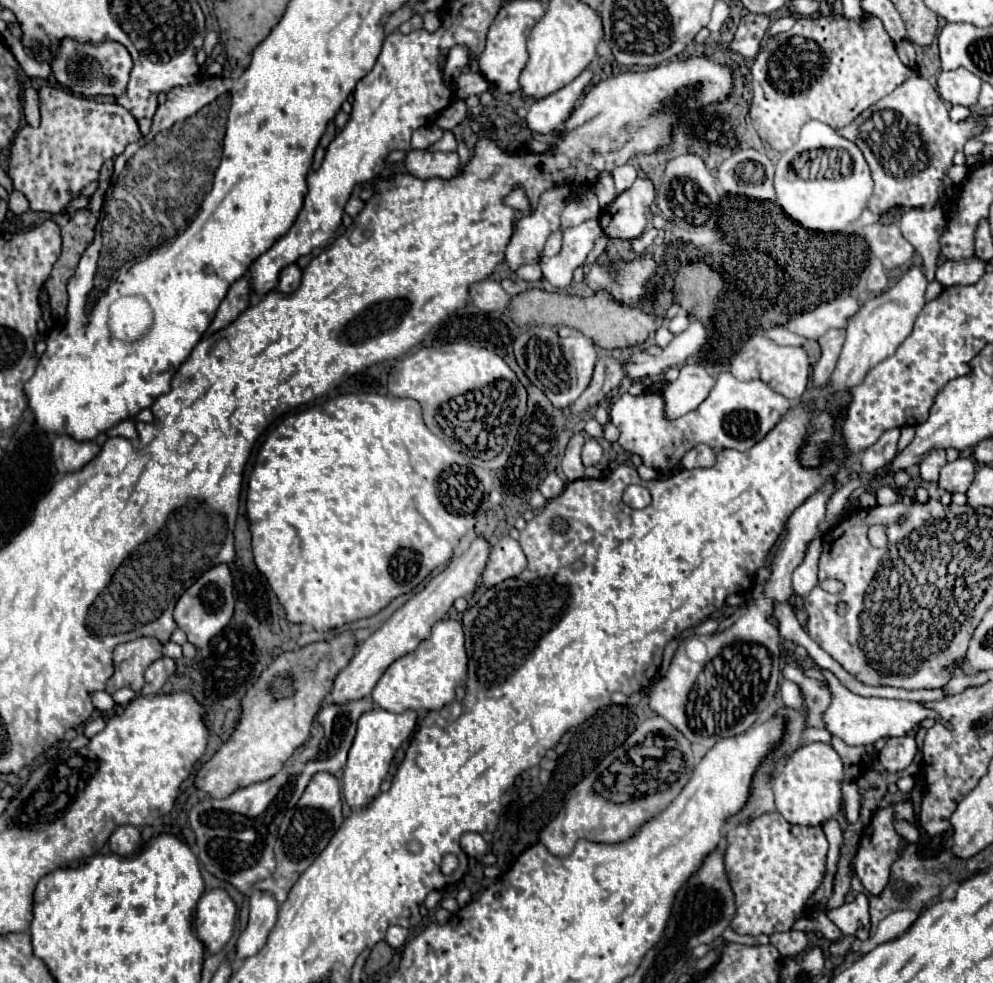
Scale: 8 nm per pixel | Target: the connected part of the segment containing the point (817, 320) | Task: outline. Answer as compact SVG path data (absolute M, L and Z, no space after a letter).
M854 296L836 298L832 302L820 304L812 312L792 316L788 320L786 328L804 338L818 340L830 328L846 328L848 318L852 318L852 314L856 314L856 310L860 310L860 302Z

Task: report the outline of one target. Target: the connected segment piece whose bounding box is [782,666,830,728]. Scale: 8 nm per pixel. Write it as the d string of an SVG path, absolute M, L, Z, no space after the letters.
M784 666L782 670L786 680L792 680L800 686L802 694L804 694L804 702L808 706L808 716L810 716L810 724L814 724L816 728L822 728L822 712L824 708L830 704L830 688L826 682L822 680L814 680L814 678L806 678L802 674L800 668L796 666Z

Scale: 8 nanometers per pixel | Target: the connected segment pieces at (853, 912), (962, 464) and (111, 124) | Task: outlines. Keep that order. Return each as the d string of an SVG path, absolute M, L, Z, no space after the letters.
M858 894L850 904L826 910L826 916L842 930L842 934L854 934L858 940L868 940L870 916L866 894Z
M958 458L954 462L948 462L940 470L938 486L948 492L966 492L974 478L974 462L970 458Z
M40 88L40 114L42 114L42 122L38 128L32 126L24 126L18 136L12 142L10 148L10 164L8 164L8 176L12 178L14 190L22 192L32 210L44 210L50 214L60 214L64 212L66 204L78 196L78 192L98 180L98 172L102 168L102 164L110 158L116 158L118 154L124 152L124 148L130 142L138 142L142 138L140 130L138 130L138 122L136 118L120 104L104 104L104 102L96 102L96 100L84 100L78 98L70 92L64 90L56 90L56 88Z

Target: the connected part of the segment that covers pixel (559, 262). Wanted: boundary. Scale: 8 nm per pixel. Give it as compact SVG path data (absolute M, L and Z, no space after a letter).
M588 220L574 228L566 228L562 252L554 258L542 258L540 262L544 278L554 286L566 288L572 282L574 270L584 266L586 256L600 234L602 234L602 228L596 220Z

